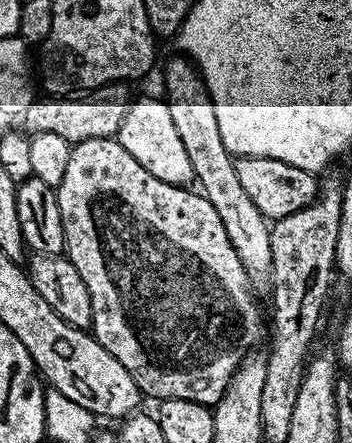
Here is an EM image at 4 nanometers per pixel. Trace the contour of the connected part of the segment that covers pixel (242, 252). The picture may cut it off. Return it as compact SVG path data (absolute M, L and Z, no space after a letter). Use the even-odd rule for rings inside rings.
M187 56L172 57L164 65L164 89L166 100L170 107L170 115L174 118L174 127L178 130L178 136L182 139L182 147L186 147L186 156L192 164L192 176L198 182L204 198L211 203L214 211L218 211L218 219L222 219L222 227L226 227L226 235L230 235L230 243L234 243L234 251L238 251L238 259L242 267L246 267L248 276L253 282L267 282L272 272L270 263L270 222L267 217L254 207L242 183L238 180L238 171L233 154L229 153L226 143L222 143L222 135L218 132L218 115L214 115L214 103L208 93L208 84L200 76L199 69L192 64Z

